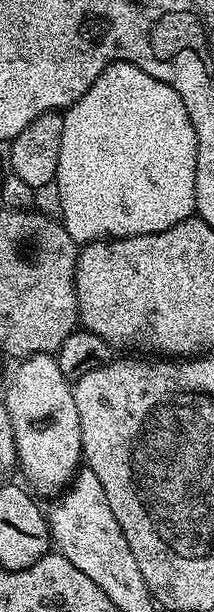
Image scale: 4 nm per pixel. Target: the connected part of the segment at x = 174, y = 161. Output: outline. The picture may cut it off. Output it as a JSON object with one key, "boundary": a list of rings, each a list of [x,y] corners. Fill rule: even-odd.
{"boundary":[[[115,62],[110,64],[90,84],[86,96],[82,96],[73,106],[63,111],[62,148],[58,156],[58,172],[54,183],[54,190],[60,193],[60,214],[66,232],[78,244],[99,242],[110,238],[133,238],[139,234],[153,234],[162,232],[166,228],[174,228],[182,220],[193,217],[196,208],[196,133],[194,124],[190,120],[190,112],[186,112],[186,104],[170,84],[162,84],[162,80],[154,80],[154,76],[146,76],[142,68],[129,62]]]}

